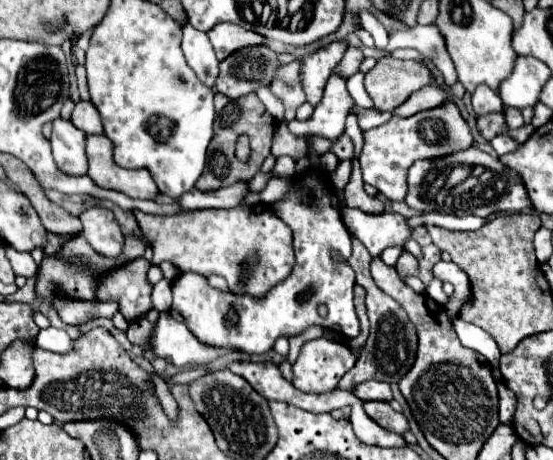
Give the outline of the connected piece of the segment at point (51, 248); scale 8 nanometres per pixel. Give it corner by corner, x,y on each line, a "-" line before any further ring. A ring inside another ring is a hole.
48,232
48,234
46,234
44,252
46,252
46,254
56,254
56,250
60,250
60,246
64,246
64,242
68,242
68,238
76,238
76,236
58,236
58,234

